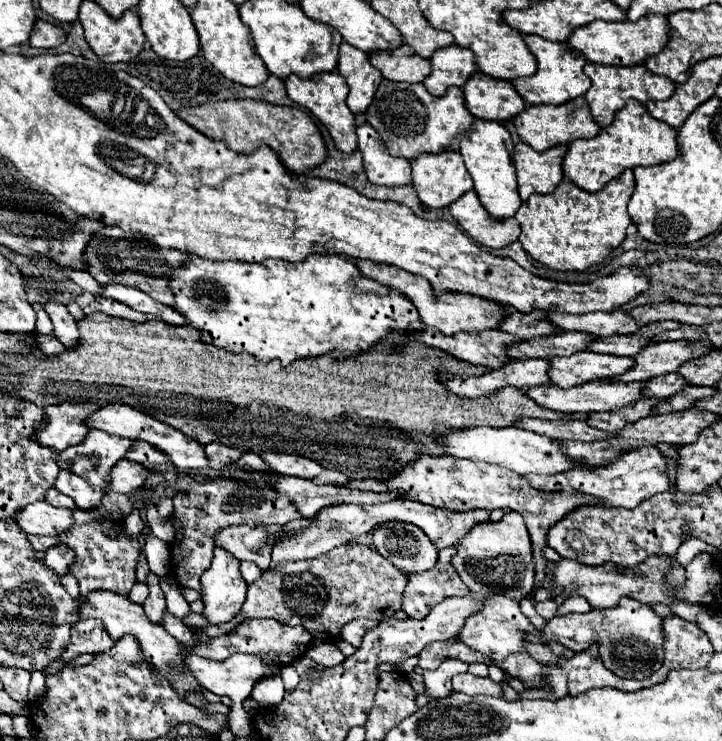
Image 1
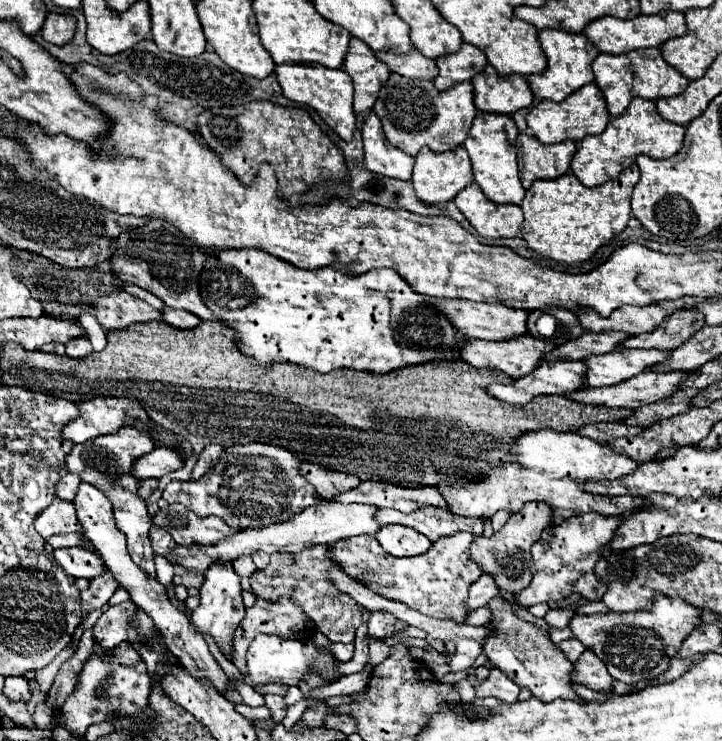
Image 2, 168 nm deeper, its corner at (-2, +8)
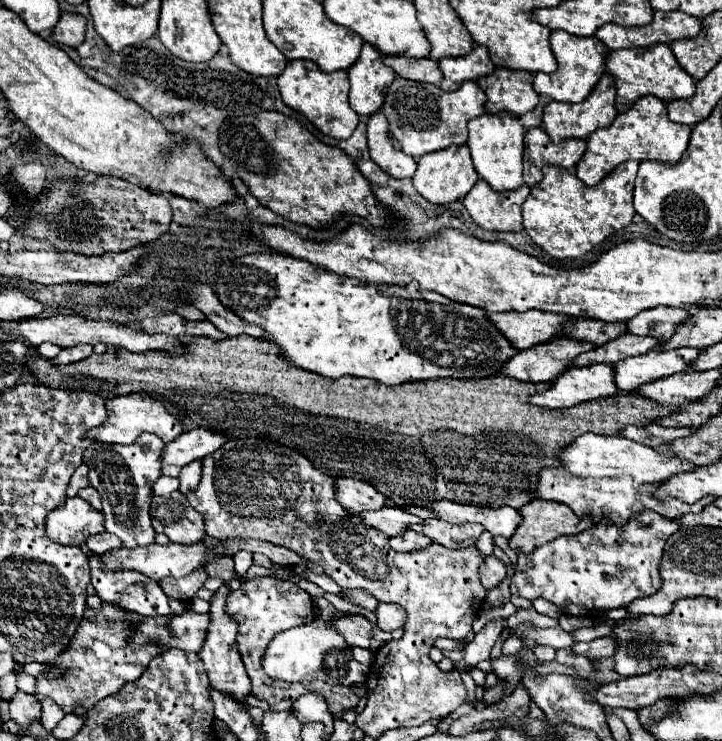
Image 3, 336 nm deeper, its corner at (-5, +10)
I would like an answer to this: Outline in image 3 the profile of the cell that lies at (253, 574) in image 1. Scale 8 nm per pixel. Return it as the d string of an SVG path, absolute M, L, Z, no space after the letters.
M237 551L237 553L233 555L233 559L235 559L235 571L237 571L239 575L247 573L247 569L253 565L251 553L247 553L247 551Z

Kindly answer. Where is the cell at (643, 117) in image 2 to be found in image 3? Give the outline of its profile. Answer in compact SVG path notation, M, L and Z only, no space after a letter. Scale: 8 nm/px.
M645 95L639 101L635 101L635 105L629 111L619 113L617 119L611 123L611 127L597 129L595 133L591 133L591 137L587 139L587 151L577 163L577 177L585 185L595 187L619 163L629 159L635 159L635 161L655 159L655 161L675 163L681 159L681 155L687 149L689 133L691 133L689 125L679 125L669 121L663 101L659 101L653 95Z

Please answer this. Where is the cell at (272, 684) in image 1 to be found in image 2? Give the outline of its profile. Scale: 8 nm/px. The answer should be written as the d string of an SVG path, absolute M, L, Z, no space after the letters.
M266 695L266 707L270 709L270 717L274 723L282 723L284 715L286 715L286 703L280 695Z

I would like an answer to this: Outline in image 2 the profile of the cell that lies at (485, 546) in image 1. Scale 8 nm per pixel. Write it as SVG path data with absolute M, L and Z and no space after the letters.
M528 503L524 505L524 509L516 515L508 517L508 523L492 537L476 537L476 541L470 545L470 553L472 559L482 567L482 571L490 573L496 577L496 583L500 587L500 591L510 591L512 595L516 595L518 591L522 591L524 587L530 585L530 563L532 563L532 555L530 555L530 547L534 545L534 541L540 539L540 533L550 527L550 507L546 507L546 503Z

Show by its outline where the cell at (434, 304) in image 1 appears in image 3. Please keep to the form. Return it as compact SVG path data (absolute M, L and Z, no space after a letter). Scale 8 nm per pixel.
M529 309L525 313L509 311L509 313L489 313L485 311L489 321L507 337L515 349L527 349L535 343L545 343L559 333L561 321L571 317L563 317L557 313L545 313L537 309Z

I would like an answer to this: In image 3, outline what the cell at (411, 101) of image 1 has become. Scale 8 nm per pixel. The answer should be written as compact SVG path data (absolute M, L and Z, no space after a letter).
M395 77L385 95L381 111L389 121L391 135L401 143L403 153L419 159L427 153L447 149L449 145L467 143L467 121L485 113L483 105L485 105L485 93L479 89L479 101L477 101L475 81L465 81L457 91L445 93L441 87L431 83L417 83Z

